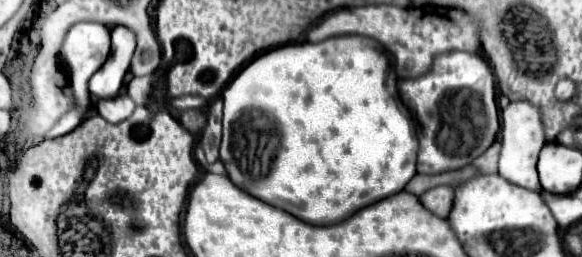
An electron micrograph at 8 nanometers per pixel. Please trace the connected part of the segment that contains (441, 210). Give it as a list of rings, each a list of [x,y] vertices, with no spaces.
[[[438,185],[434,189],[430,189],[428,193],[424,193],[420,197],[420,201],[424,203],[424,207],[428,207],[434,215],[438,217],[448,217],[450,209],[452,209],[452,201],[454,201],[454,187],[452,185]]]

